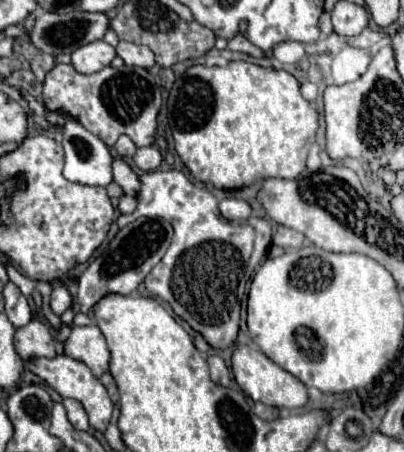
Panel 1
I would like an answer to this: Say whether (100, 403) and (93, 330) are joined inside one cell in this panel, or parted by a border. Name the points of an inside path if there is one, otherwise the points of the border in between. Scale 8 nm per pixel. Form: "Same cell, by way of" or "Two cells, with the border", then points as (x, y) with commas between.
Two cells, with the border (65, 354), (71, 357), (71, 359), (76, 359), (87, 365), (91, 373), (95, 377), (100, 378)

